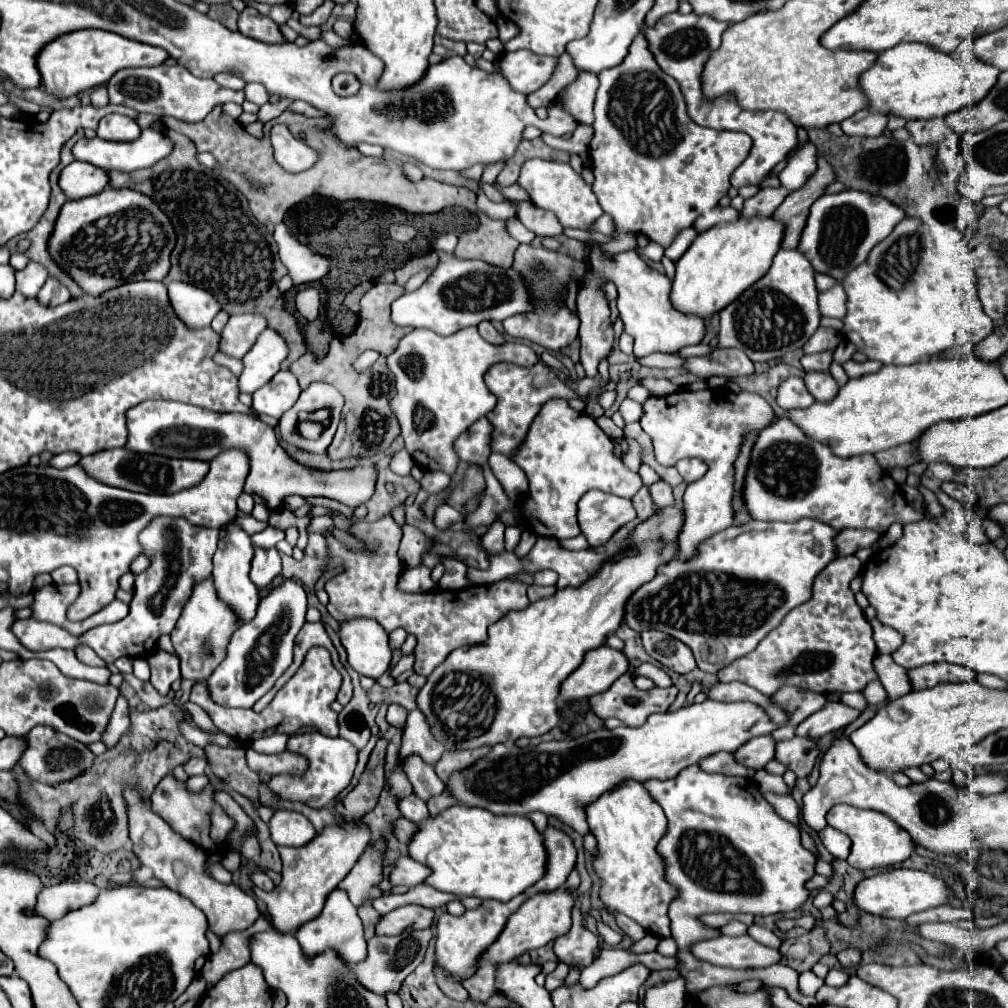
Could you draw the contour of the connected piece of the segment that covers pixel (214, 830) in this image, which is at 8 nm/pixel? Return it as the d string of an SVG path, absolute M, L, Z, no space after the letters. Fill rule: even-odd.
M169 776L157 784L157 788L151 796L151 802L153 802L153 806L151 806L153 812L157 812L183 838L195 840L209 854L225 850L225 836L233 828L233 820L227 814L223 814L223 810L213 802L211 784L201 794L191 794L185 790L185 784L179 784L173 776Z

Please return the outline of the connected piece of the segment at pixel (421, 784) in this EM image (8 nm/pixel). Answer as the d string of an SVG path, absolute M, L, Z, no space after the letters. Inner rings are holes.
M411 754L407 758L403 758L401 762L403 772L407 774L407 780L413 786L413 792L421 798L421 800L429 800L431 796L437 796L445 790L445 784L441 782L441 778L435 774L433 766L423 762L421 756Z

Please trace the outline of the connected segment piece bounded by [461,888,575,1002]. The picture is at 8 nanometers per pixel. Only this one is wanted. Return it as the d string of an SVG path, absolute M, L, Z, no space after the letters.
M559 888L559 890L549 892L549 894L533 894L531 898L527 898L521 904L521 908L509 916L499 938L481 954L477 970L469 978L461 980L463 988L469 992L469 1000L487 1002L493 994L497 994L495 974L501 966L505 966L507 962L515 962L521 954L531 952L535 948L541 948L541 946L549 944L551 940L569 932L569 928L571 928L569 920L571 920L573 904L575 904L575 896L573 896L573 892L569 892L565 888Z

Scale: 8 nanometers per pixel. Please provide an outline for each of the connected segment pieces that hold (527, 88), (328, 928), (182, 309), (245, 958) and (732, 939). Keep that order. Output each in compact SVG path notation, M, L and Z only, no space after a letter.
M517 50L517 52L507 52L501 58L501 70L513 90L531 94L539 90L555 72L557 68L557 58L545 56L541 58L539 54L533 54L531 50Z
M333 890L329 894L323 912L315 920L301 926L295 932L295 938L301 944L301 950L307 958L313 958L313 956L323 954L327 950L333 950L343 962L359 962L367 954L367 942L363 936L363 922L357 916L357 908L349 902L347 894L341 890Z
M171 282L167 290L175 314L191 330L207 328L213 316L221 310L219 302L209 292L189 286L185 282Z
M261 914L251 928L243 932L229 932L227 936L223 936L221 950L217 954L211 954L209 962L205 962L201 970L201 976L205 978L205 982L215 986L219 978L225 976L225 972L231 972L233 968L239 968L241 964L249 962L249 942L247 940L255 932L263 932L263 930L269 930L269 924L267 924L267 918Z
M717 936L713 940L701 940L693 944L693 954L699 960L707 960L725 968L765 968L779 964L781 952L761 946L749 936Z

